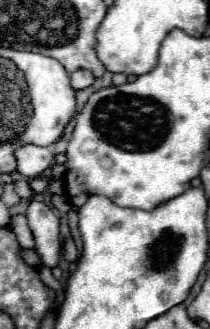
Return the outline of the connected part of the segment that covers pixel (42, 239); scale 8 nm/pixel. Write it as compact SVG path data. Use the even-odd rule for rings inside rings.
M31 200L27 208L27 220L35 238L35 252L39 254L41 264L47 268L55 268L61 258L59 218L45 202Z

